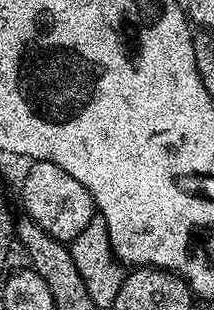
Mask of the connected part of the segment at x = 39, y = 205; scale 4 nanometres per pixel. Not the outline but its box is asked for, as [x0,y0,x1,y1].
[22,160,96,242]

